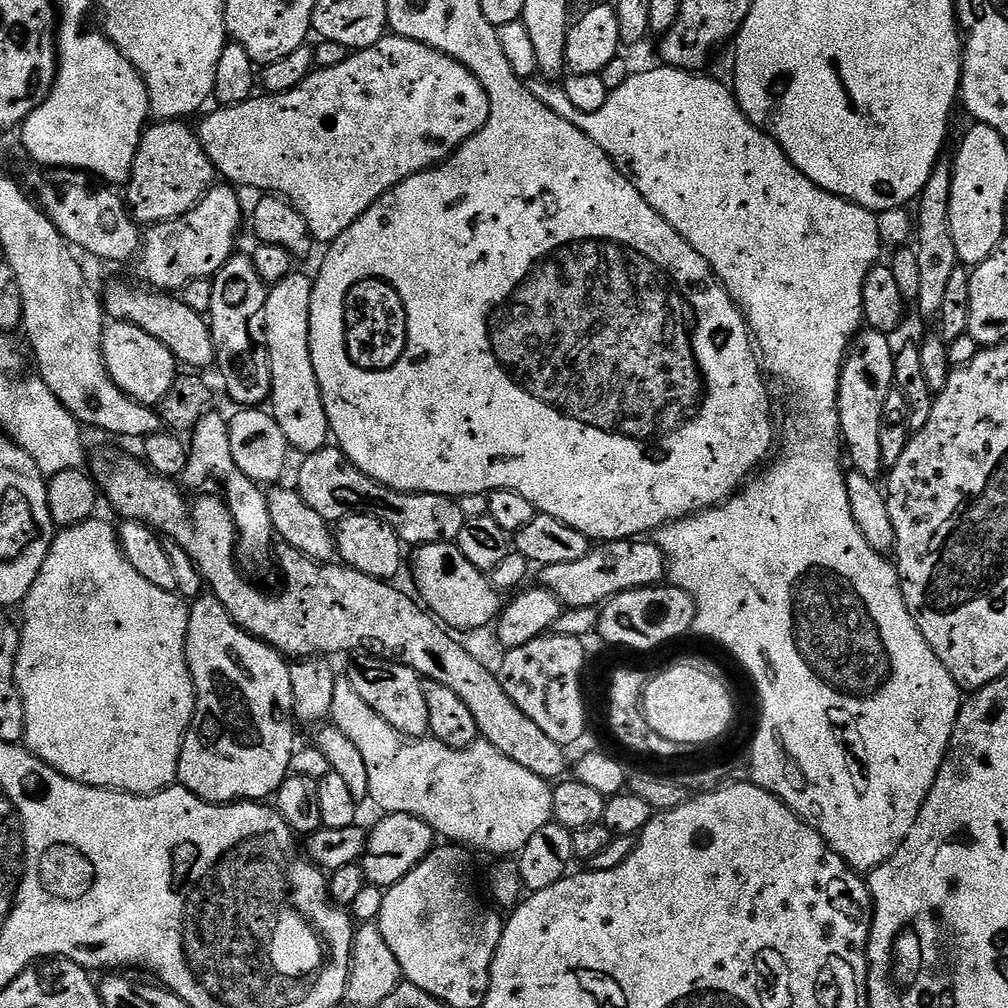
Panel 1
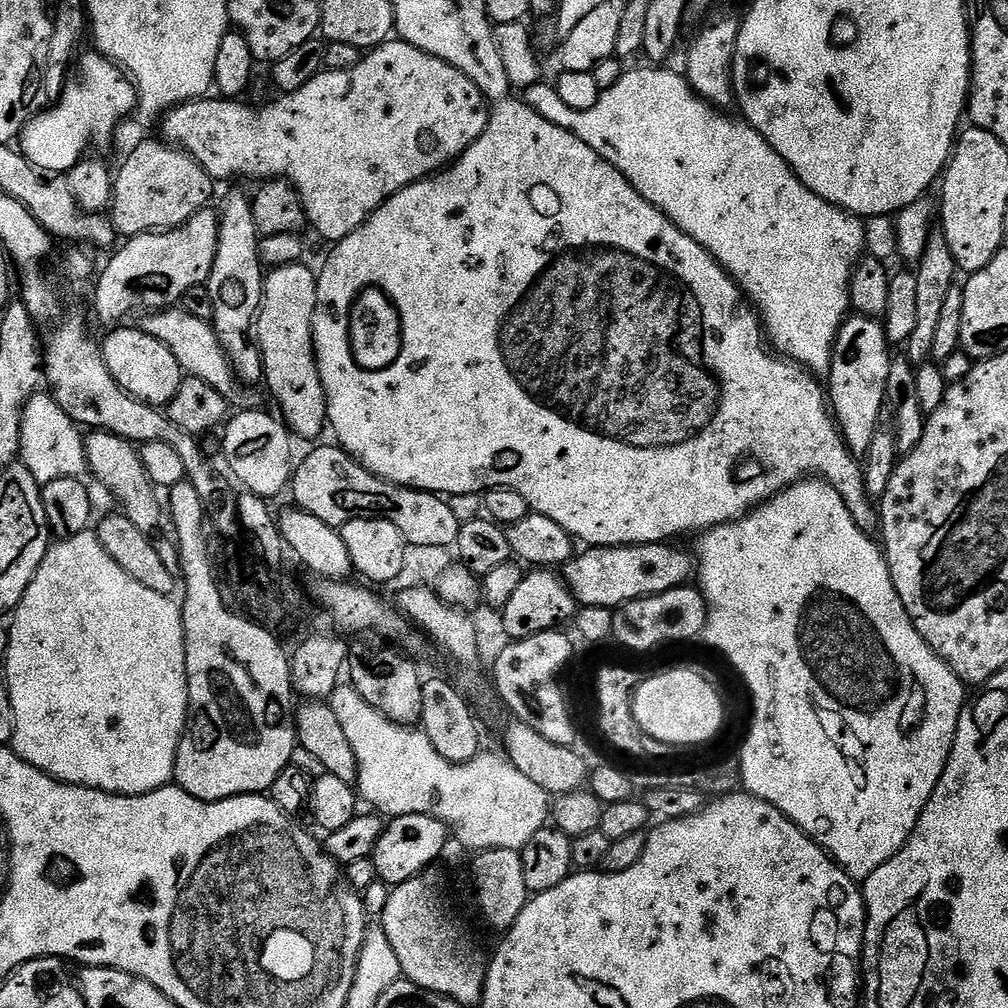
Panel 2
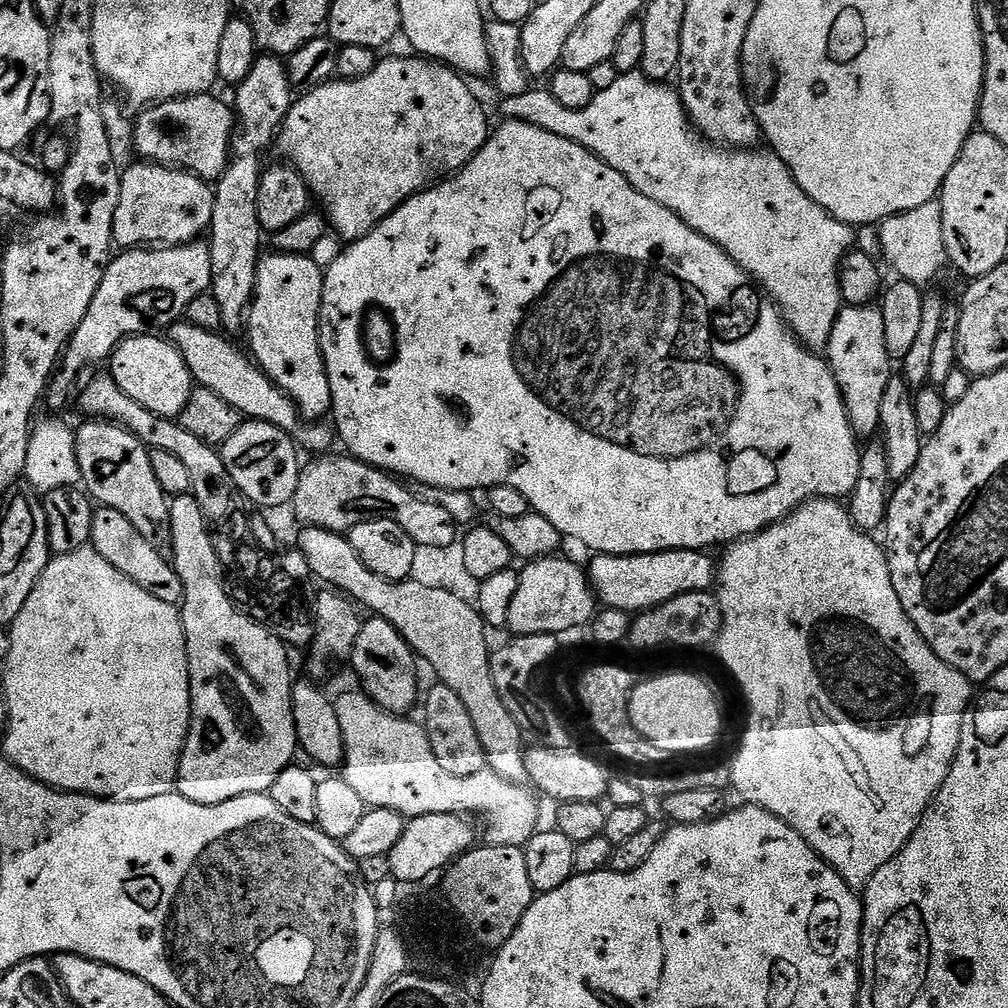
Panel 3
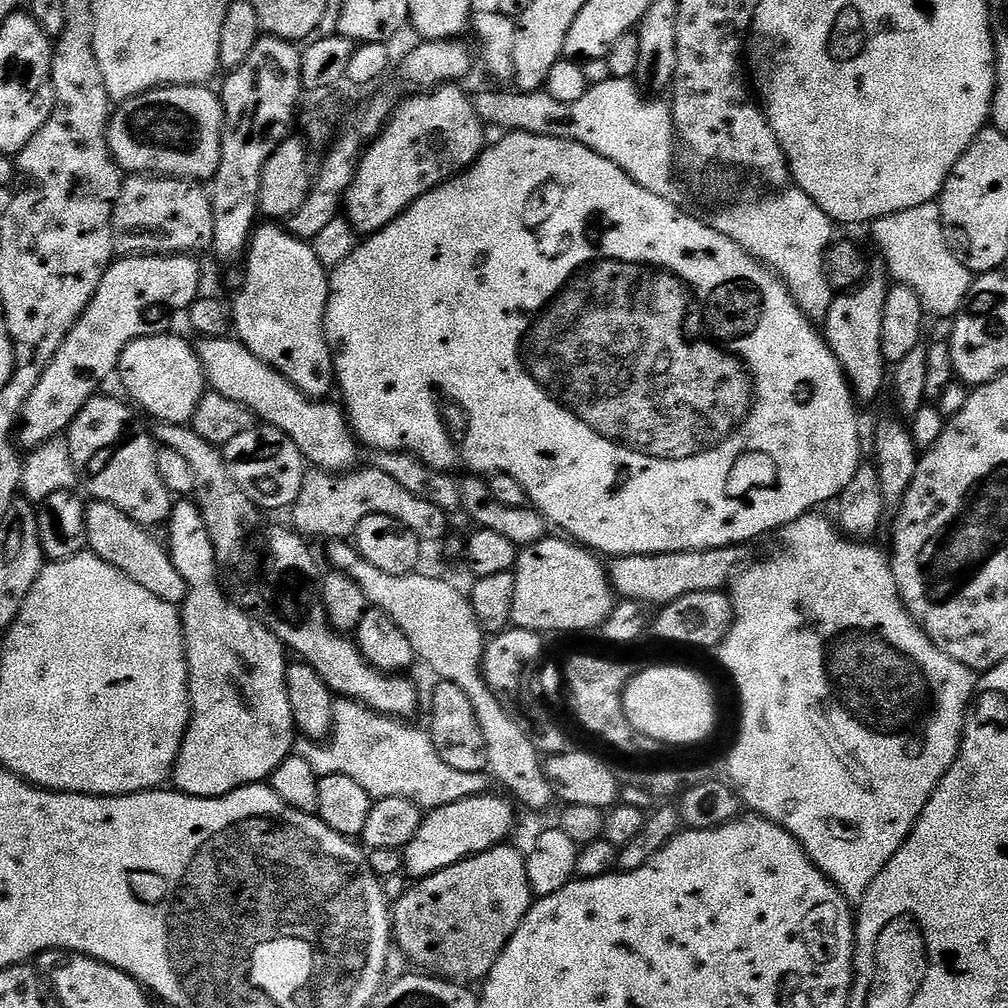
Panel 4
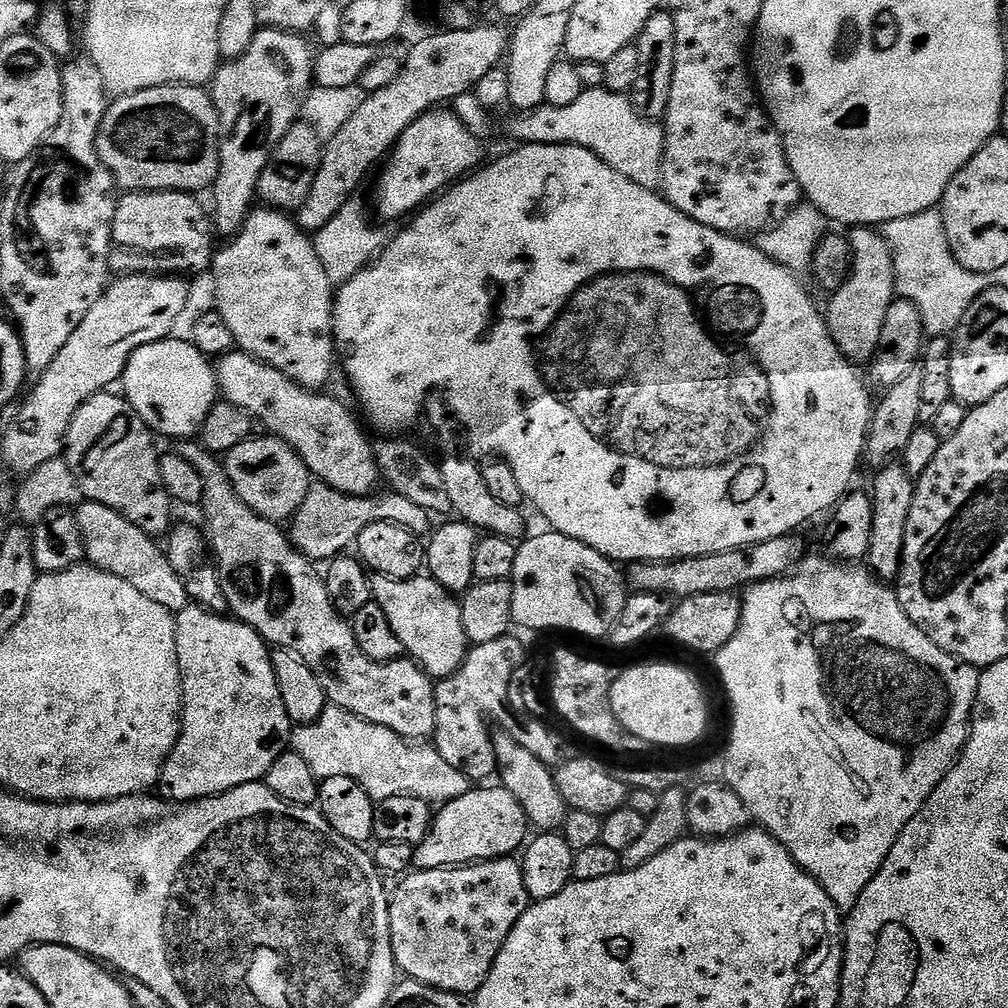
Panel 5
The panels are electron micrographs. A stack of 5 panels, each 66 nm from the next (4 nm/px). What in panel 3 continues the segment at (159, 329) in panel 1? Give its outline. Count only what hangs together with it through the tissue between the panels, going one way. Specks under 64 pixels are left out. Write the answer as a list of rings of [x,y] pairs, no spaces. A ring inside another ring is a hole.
[[[177,322],[170,329],[171,342],[182,354],[186,366],[192,372],[193,381],[199,387],[214,390],[214,394],[219,394],[223,400],[230,402],[230,406],[234,406],[234,410],[238,410],[241,417],[278,426],[288,433],[305,453],[327,453],[331,449],[328,447],[331,446],[332,440],[334,444],[333,429],[324,422],[305,422],[294,401],[261,370],[255,359],[247,355],[244,357],[227,338],[229,339],[227,335],[220,332],[202,330],[202,326],[187,322]]]

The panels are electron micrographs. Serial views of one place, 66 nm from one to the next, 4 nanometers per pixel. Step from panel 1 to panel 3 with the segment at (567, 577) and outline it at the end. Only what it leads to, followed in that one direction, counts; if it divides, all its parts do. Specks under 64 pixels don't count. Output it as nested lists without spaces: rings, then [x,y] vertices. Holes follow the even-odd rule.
[[[699,548],[639,552],[633,556],[615,556],[605,552],[593,555],[592,565],[587,565],[586,571],[596,599],[603,607],[639,614],[682,594],[709,591],[716,583],[718,564],[708,556],[711,555]]]

